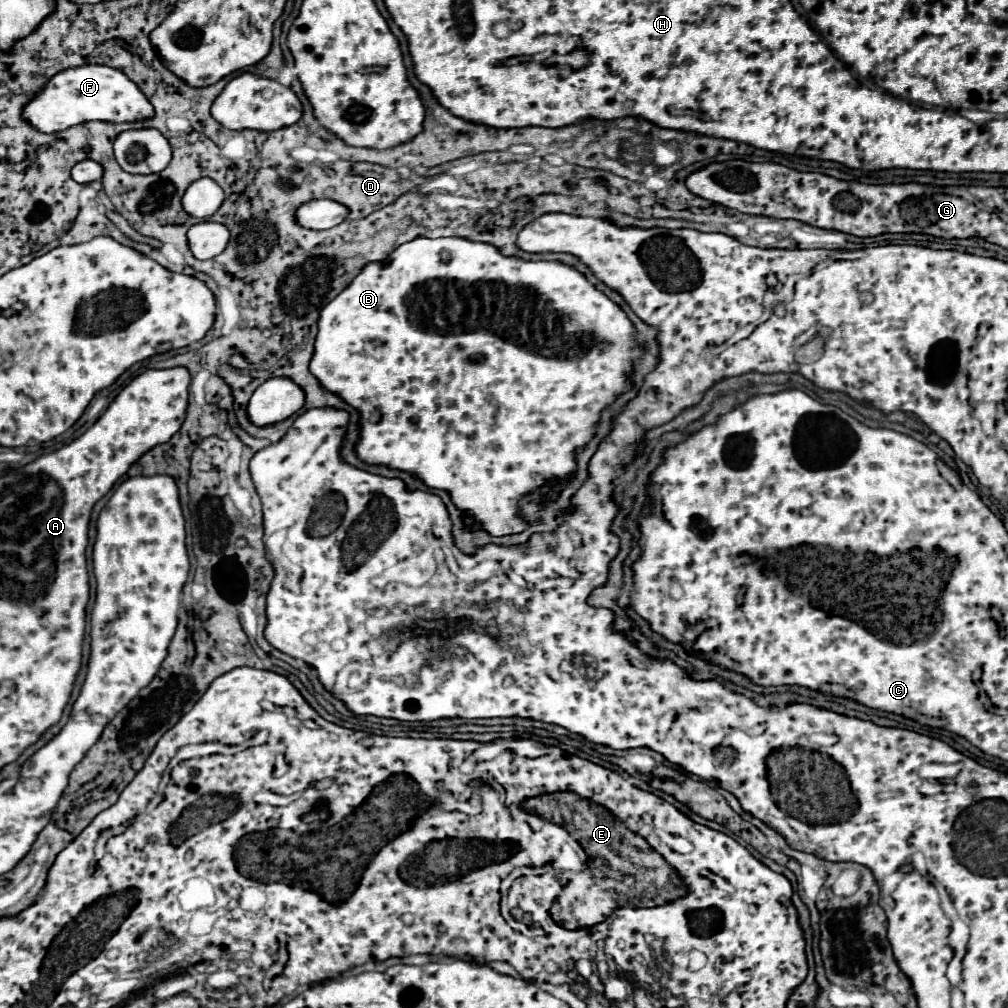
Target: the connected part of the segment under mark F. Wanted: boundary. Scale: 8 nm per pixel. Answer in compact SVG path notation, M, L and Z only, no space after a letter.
M98 64L66 68L54 74L46 82L46 86L38 90L34 98L22 108L22 120L44 134L60 132L70 126L90 122L90 120L134 122L134 120L146 120L152 114L154 114L152 104L132 80L128 80L116 68L98 66Z

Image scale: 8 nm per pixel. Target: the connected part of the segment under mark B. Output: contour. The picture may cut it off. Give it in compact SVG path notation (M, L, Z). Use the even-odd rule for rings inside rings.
M414 238L414 240L398 246L386 260L366 264L360 270L360 274L330 304L326 304L322 308L320 318L318 318L318 336L316 336L316 342L314 342L314 354L312 354L312 360L310 360L310 374L320 382L320 386L324 390L328 390L332 394L338 394L346 404L350 404L352 408L356 408L360 412L360 422L358 422L360 428L358 428L356 454L358 454L358 458L362 462L372 464L372 466L396 468L396 470L412 474L416 480L424 482L432 490L446 490L450 494L452 504L462 512L462 522L464 522L466 528L480 528L480 530L486 530L490 536L504 536L504 534L524 532L530 526L528 520L520 516L520 506L518 506L524 500L526 494L538 492L542 486L550 484L550 490L540 498L540 506L544 506L546 502L554 502L560 496L560 492L570 484L570 480L576 478L576 468L578 468L576 450L578 450L578 446L588 446L590 440L596 436L596 428L598 428L602 410L608 408L620 394L626 394L626 392L632 390L634 362L640 360L646 354L646 348L638 342L638 338L640 338L640 334L638 334L636 326L632 324L632 320L626 316L626 312L616 302L612 302L604 292L596 290L596 286L590 284L584 274L580 274L576 268L572 268L568 264L562 264L562 262L556 262L556 260L552 260L552 262L546 262L546 260L532 262L532 260L522 260L522 258L514 258L514 256L504 256L504 254L500 254L500 250L494 250L494 246L490 246L486 242L472 242L472 240L466 240L466 238ZM596 382L602 382L602 396L600 396L600 390L596 392Z

